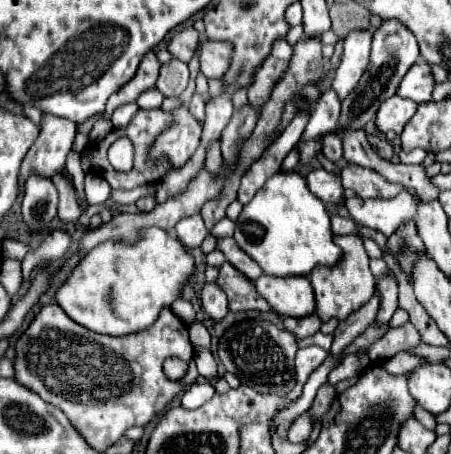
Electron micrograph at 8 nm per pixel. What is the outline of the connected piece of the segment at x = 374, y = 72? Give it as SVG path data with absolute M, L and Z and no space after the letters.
M382 21L382 27L374 31L374 41L372 41L372 55L370 55L370 65L368 71L364 71L362 79L358 81L356 89L342 101L342 111L340 111L340 127L344 131L356 131L364 129L364 125L376 115L378 107L392 95L396 95L398 83L406 75L406 71L416 63L418 59L418 41L402 23L394 21Z

